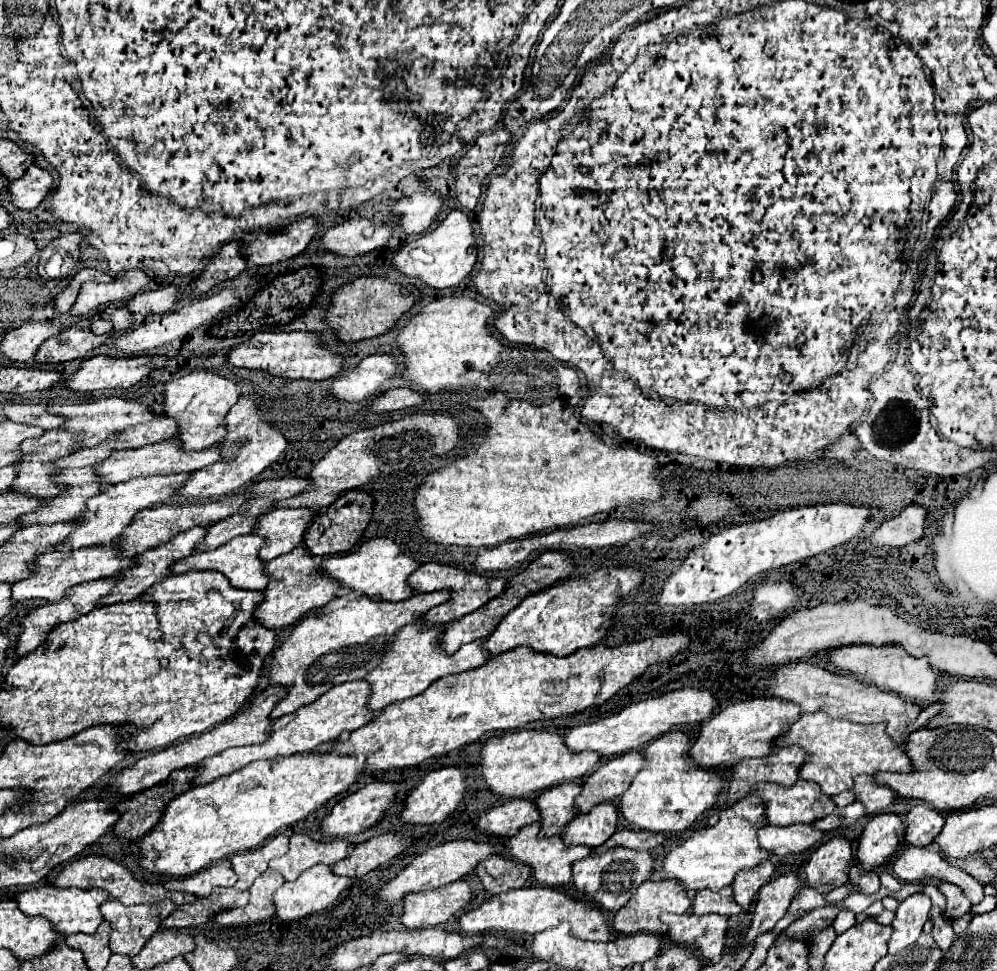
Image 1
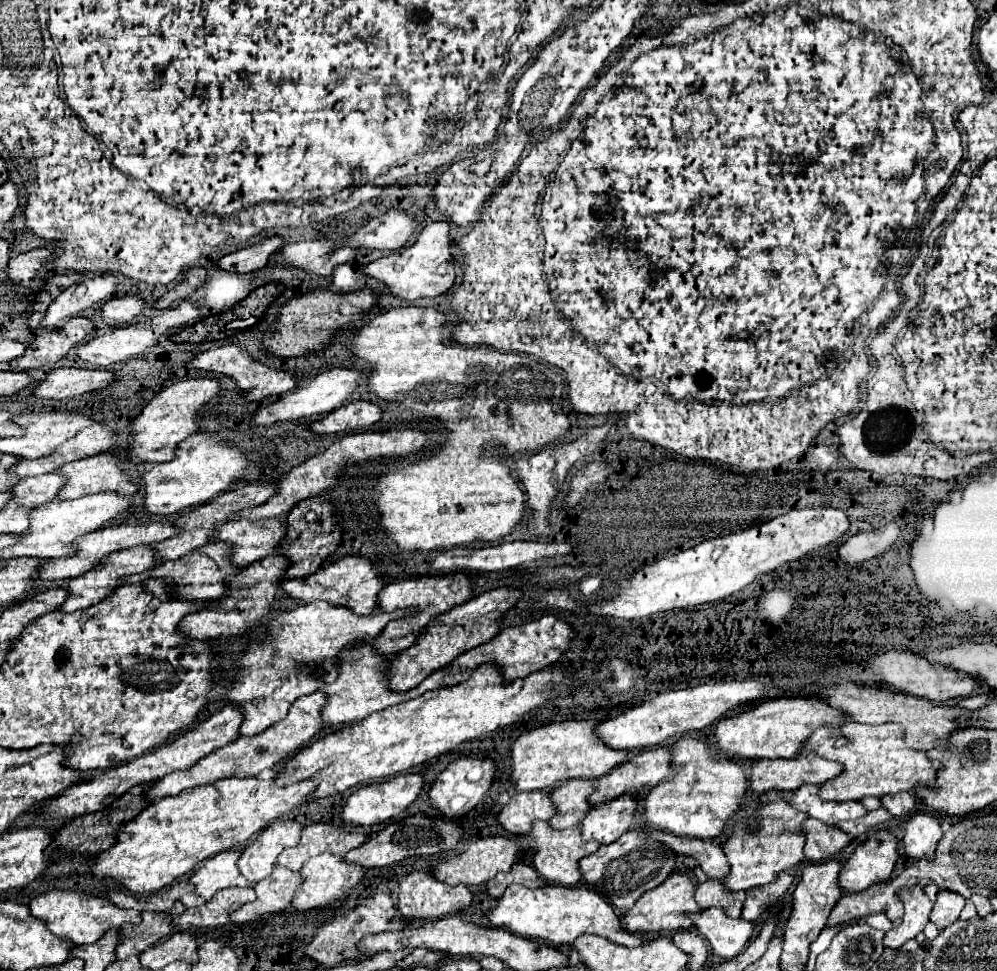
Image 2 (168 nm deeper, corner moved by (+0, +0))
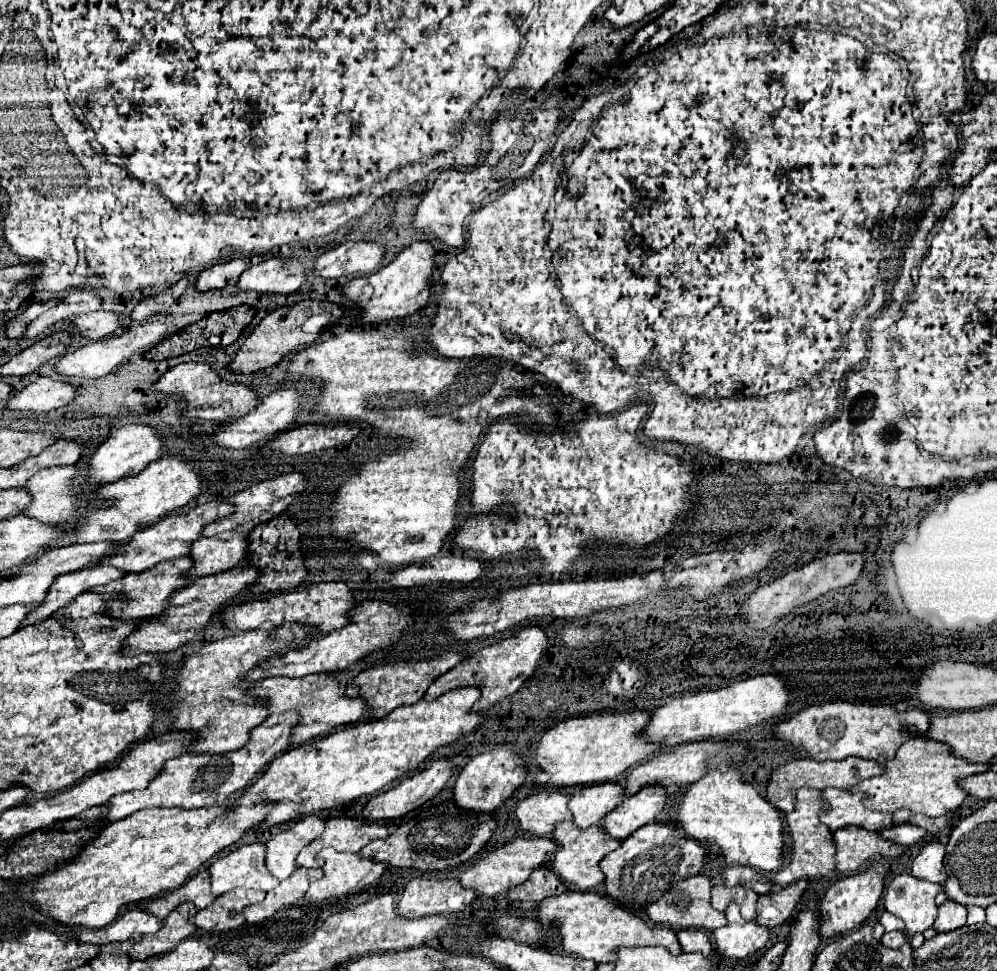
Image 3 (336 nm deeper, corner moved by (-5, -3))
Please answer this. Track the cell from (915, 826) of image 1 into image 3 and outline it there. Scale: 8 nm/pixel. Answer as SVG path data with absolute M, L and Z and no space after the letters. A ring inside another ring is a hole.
M931 840L931 842L923 844L919 856L911 864L913 876L941 884L943 880L947 880L947 874L943 868L943 856L945 856L945 844L943 842Z

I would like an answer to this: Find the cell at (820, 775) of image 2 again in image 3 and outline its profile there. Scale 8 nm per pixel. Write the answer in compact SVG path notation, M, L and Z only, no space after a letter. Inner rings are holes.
M849 756L845 760L839 760L839 762L833 762L833 760L827 760L827 762L815 762L815 760L793 760L793 762L787 762L787 764L781 764L769 778L769 784L767 784L767 800L781 812L791 812L793 810L793 798L791 798L791 792L797 790L797 788L803 788L803 786L809 786L809 788L817 788L817 790L823 790L827 786L835 786L835 788L841 788L841 790L847 790L855 784L859 784L859 780L865 780L867 776L877 776L881 772L881 766L877 762L871 762L871 760L865 760L865 758L855 758L855 756Z

